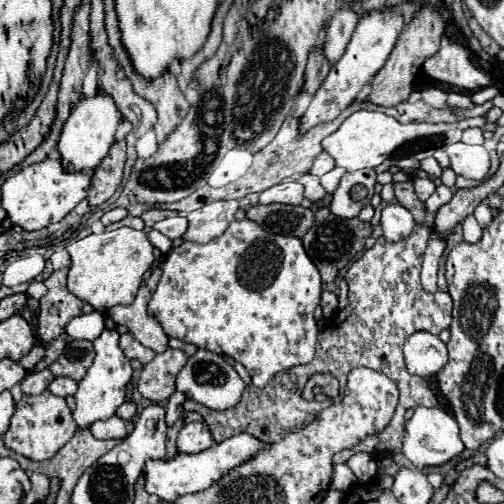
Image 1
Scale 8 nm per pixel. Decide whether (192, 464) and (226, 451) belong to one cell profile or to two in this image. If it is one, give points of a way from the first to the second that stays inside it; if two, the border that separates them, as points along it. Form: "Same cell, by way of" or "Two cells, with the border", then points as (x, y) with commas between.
Same cell, by way of (209, 461)

